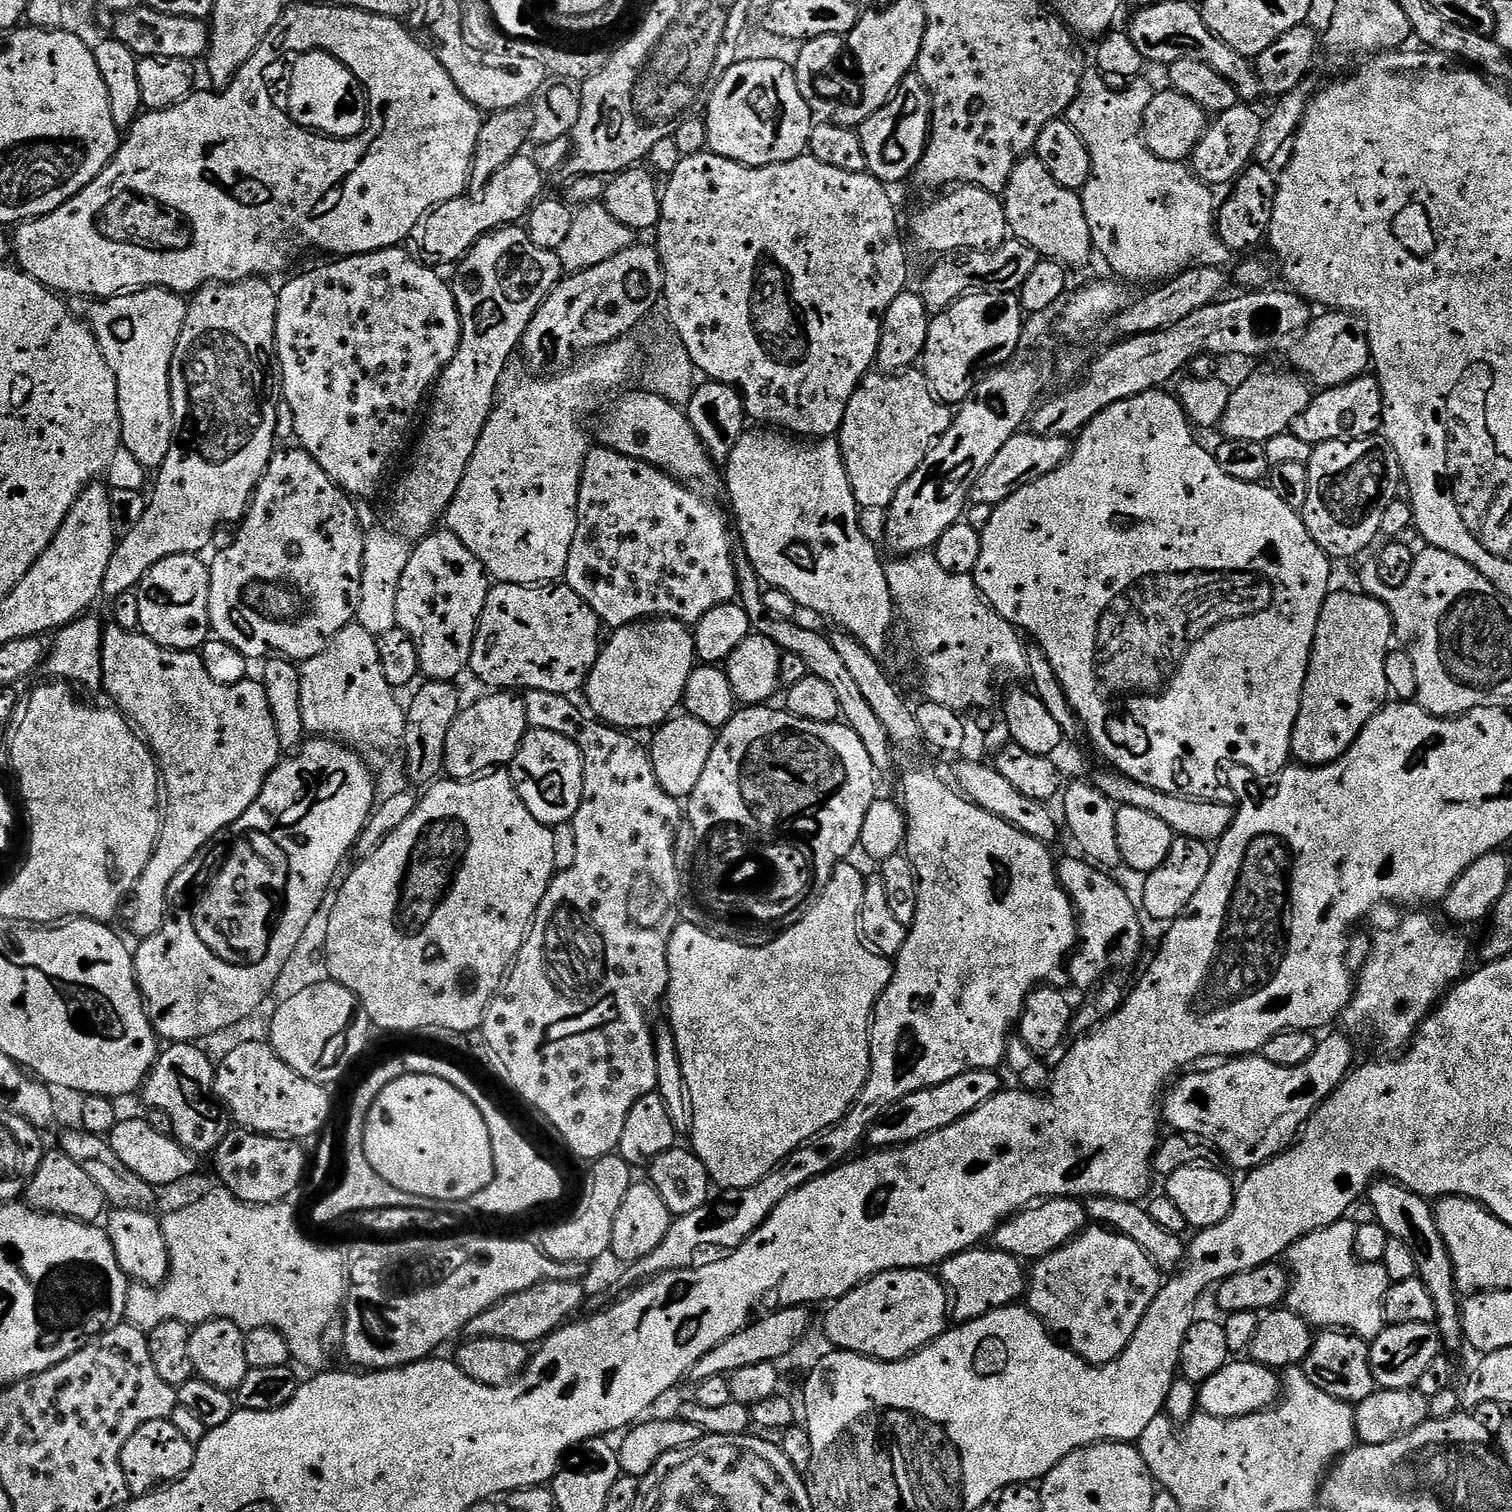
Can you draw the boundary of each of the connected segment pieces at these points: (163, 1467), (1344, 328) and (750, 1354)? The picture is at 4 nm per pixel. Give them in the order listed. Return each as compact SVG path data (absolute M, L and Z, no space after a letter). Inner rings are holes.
M171 1419L151 1420L138 1426L120 1455L129 1493L133 1497L146 1496L161 1486L176 1483L192 1469L195 1457L196 1445L186 1442L186 1438L174 1430Z
M1328 310L1323 314L1325 316L1317 315L1308 325L1307 332L1291 345L1292 353L1288 356L1293 364L1289 365L1320 390L1342 386L1365 375L1370 368L1368 328L1363 320L1347 310Z
M807 1307L780 1308L769 1311L764 1317L753 1319L748 1327L742 1329L738 1334L726 1338L710 1354L702 1354L702 1358L693 1366L690 1373L691 1379L696 1382L714 1379L715 1376L731 1377L732 1373L742 1370L742 1366L758 1366L759 1364L770 1364L780 1362L783 1356L788 1356L796 1348L796 1343L808 1332L812 1324L812 1316Z

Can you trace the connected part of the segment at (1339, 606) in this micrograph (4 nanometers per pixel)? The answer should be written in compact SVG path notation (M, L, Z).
M1329 591L1318 614L1300 713L1292 735L1292 756L1304 766L1343 760L1366 722L1390 700L1386 658L1394 644L1392 615L1378 598L1355 591Z

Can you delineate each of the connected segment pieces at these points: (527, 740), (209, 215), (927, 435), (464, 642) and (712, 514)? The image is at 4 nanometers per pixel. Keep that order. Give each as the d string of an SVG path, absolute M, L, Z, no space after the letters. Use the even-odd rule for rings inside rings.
M532 728L524 735L510 771L522 802L526 802L526 810L538 822L549 826L571 822L582 802L582 754L574 741L550 730Z
M296 4L285 7L284 15L266 34L264 41L254 50L254 54L232 77L231 83L223 90L193 91L182 102L170 106L161 112L145 111L127 129L120 149L112 161L74 198L70 198L58 210L40 216L36 220L25 220L14 232L14 260L19 271L34 277L57 294L69 292L72 296L92 296L88 298L107 298L141 288L167 288L170 292L195 294L206 284L236 284L240 280L253 278L273 278L284 272L303 252L333 252L336 258L357 256L367 252L377 252L383 248L403 245L404 239L421 227L422 221L432 209L440 204L457 199L469 191L472 178L472 159L478 146L478 134L482 134L485 113L462 98L462 90L454 86L454 78L446 74L442 62L438 62L436 53L419 39L407 27L400 25L399 19L390 16L376 16L373 12L363 12L357 8L342 8L332 4ZM321 47L331 50L344 61L351 62L352 68L359 69L358 74L364 84L371 88L373 117L371 129L363 138L357 138L352 144L331 144L328 140L316 140L312 133L300 132L276 108L264 90L262 66L270 62L271 57L280 56L287 49Z
M876 370L865 376L846 406L846 418L838 433L850 490L861 508L890 507L894 494L922 466L922 458L946 434L953 409L943 404L928 384L923 371L905 370L885 374Z
M436 530L415 545L412 557L403 561L398 582L398 627L406 630L418 646L421 673L428 680L455 681L460 671L467 669L472 662L472 647L476 637L476 627L480 624L480 615L484 612L484 603L488 597L490 577L484 571L484 564L474 554L470 554L468 545L462 543L453 532Z
M589 447L586 462L582 468L580 489L578 490L574 542L570 546L570 554L566 562L563 579L568 587L574 590L574 594L578 594L578 598L582 598L582 602L586 602L586 606L590 606L590 610L594 610L594 614L600 619L601 625L608 627L609 624L609 629L615 630L627 624L634 624L637 620L667 618L689 626L695 626L702 618L706 618L706 614L710 614L710 610L714 610L714 606L731 604L737 599L740 587L736 577L736 552L734 547L732 548L732 536L728 533L728 524L730 528L729 517L726 512L726 517L724 517L724 512L718 505L711 504L706 497L699 496L699 494L704 495L697 491L695 487L681 484L668 472L650 466L646 462L635 460L626 454L618 454L613 448Z

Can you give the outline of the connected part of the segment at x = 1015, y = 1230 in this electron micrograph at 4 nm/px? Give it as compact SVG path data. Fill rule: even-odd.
M1058 1196L1037 1202L1005 1220L994 1233L994 1248L995 1251L1015 1256L1021 1262L1035 1262L1076 1239L1089 1224L1087 1207L1079 1199Z

